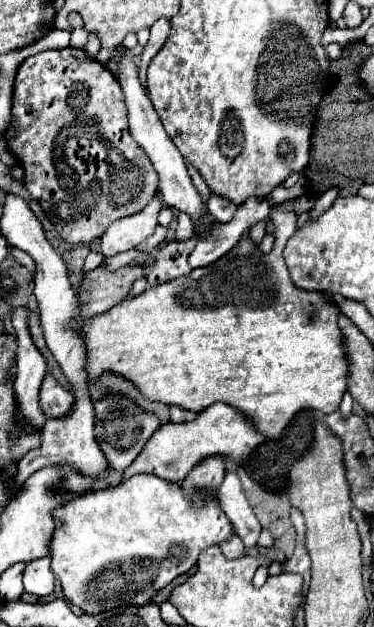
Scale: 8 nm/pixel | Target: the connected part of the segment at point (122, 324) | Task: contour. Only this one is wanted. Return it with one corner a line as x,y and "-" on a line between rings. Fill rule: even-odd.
274,209
272,211
272,221
274,221
274,249
264,255
260,249
252,249
250,239
244,239
240,245
236,245
228,255
224,255
222,259
218,259
216,263
208,265
208,267
198,267
194,269
190,275
166,281
162,285
154,285
148,287
142,295
136,297
128,297
126,301
118,303
112,307
112,311
106,311
98,317
86,319
80,327
80,335
84,335
86,341
86,351
88,351
88,361
86,361
86,375
88,375
88,383
96,383
100,379
102,373
116,373
128,381
132,381
140,393
146,399
152,401
160,401
164,405
178,405
182,409
200,413
206,407
210,407
216,401
222,401
226,405
232,405
240,411
244,411
250,419
254,419
254,423
258,425
258,429
266,435
270,435
272,439
280,439
286,433
286,427
290,425
290,421
294,419
296,413
304,411
304,409
314,409
314,411
322,411
324,415
332,413
338,409
342,395
346,391
346,373
348,373
348,361
346,361
346,353
342,353
342,335
340,335
340,327
336,323
336,317
340,315
338,307
330,305
326,301
326,297
322,293
316,291
304,291
298,289
288,275
286,263
284,263
284,247
286,241
294,235
296,231
296,213
286,211
286,209

